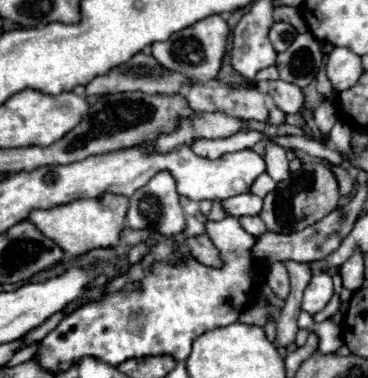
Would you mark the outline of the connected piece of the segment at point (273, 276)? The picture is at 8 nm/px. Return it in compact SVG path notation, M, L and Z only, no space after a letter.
M275 262L275 264L269 266L267 284L277 298L285 300L289 296L289 274L287 274L287 268L281 262Z

